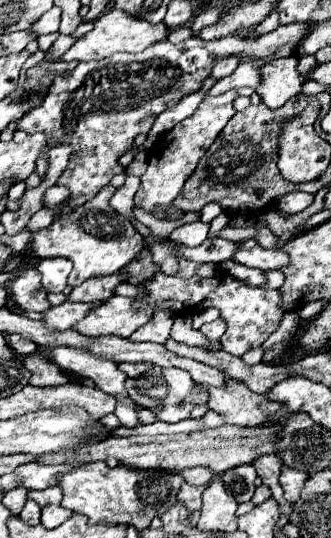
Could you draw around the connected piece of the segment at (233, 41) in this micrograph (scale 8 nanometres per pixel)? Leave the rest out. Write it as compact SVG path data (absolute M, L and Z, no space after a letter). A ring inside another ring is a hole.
M306 23L284 25L272 33L258 39L240 39L238 35L228 35L216 41L204 41L190 37L178 45L170 41L158 41L144 49L142 53L116 53L100 61L78 63L74 71L66 77L56 77L44 103L18 121L18 129L26 133L44 133L48 139L46 151L56 143L68 143L74 147L70 163L58 185L70 189L70 199L64 203L62 213L76 209L78 205L92 199L102 185L108 185L112 175L124 173L118 159L132 145L134 137L148 133L156 117L180 101L186 93L198 91L202 81L210 75L214 61L224 55L240 57L290 57L302 37L308 33ZM130 65L138 65L138 73L130 73Z

